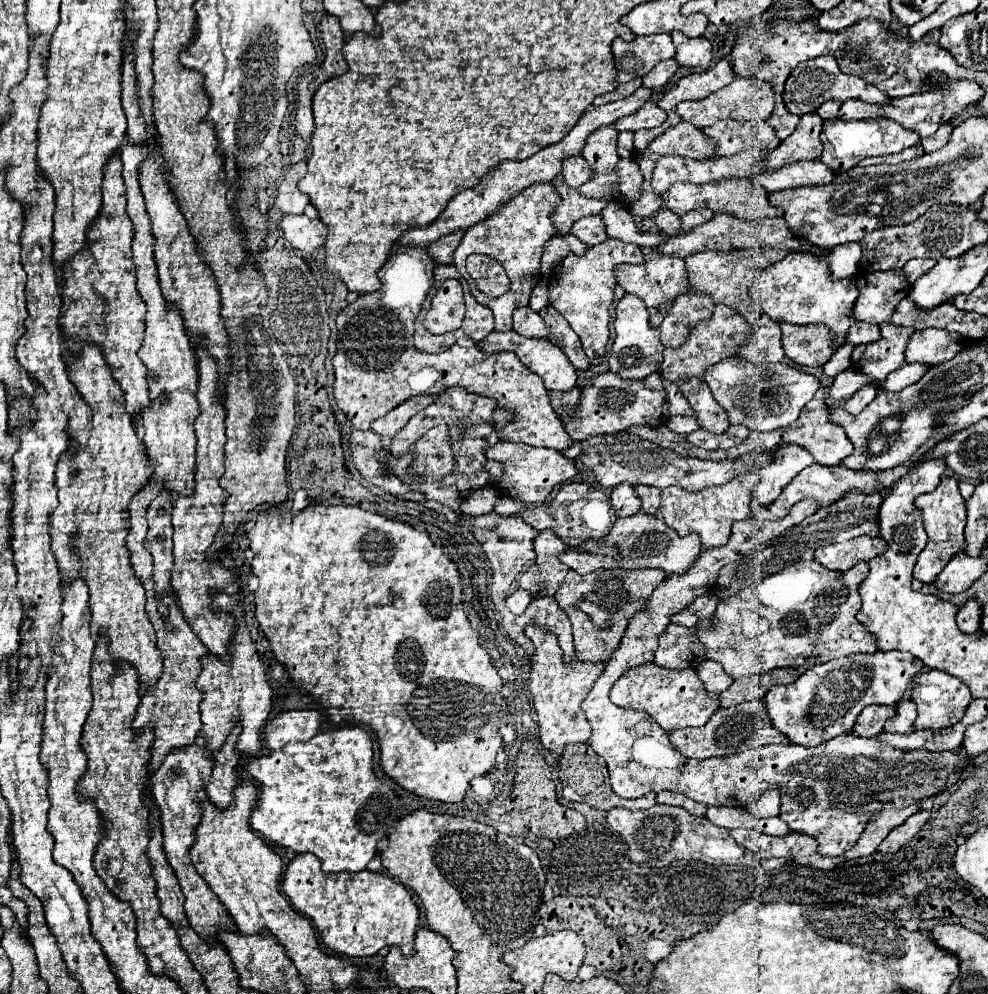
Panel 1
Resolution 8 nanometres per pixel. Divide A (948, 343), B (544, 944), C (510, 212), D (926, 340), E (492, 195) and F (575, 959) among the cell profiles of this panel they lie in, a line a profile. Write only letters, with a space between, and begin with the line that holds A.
A D
B F
C
E

